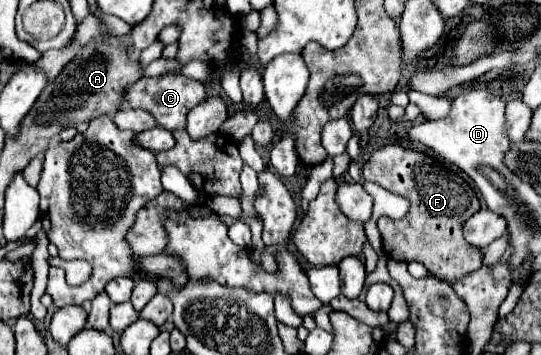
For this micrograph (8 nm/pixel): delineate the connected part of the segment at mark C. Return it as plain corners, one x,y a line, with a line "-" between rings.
165,75
165,77
153,77
153,79
139,79
139,81
131,83
125,89
123,107
145,109
155,117
155,121
163,129
177,131
177,129
185,129
187,113
205,99
207,99
207,87
201,81
195,81
195,79
189,79
183,75

